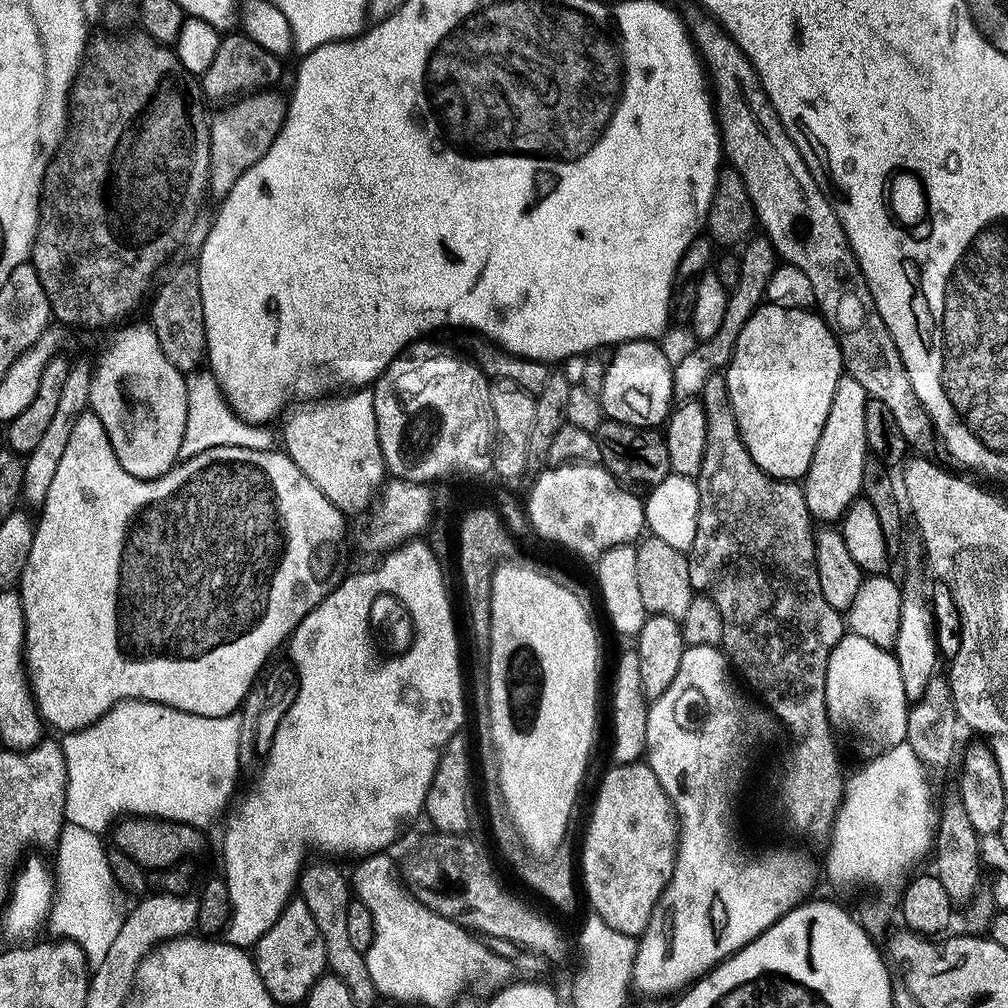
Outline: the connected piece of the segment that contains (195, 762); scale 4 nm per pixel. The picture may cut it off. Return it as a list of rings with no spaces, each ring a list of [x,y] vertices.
[[[123,700],[121,704],[115,704],[101,720],[95,720],[88,727],[86,734],[63,737],[68,771],[65,821],[97,834],[103,833],[103,828],[111,829],[117,818],[129,816],[155,816],[207,829],[207,824],[214,823],[220,815],[223,817],[224,807],[233,803],[232,791],[242,771],[239,728],[240,717],[236,714],[206,718],[202,714],[190,714],[168,704],[151,704],[145,700]]]

